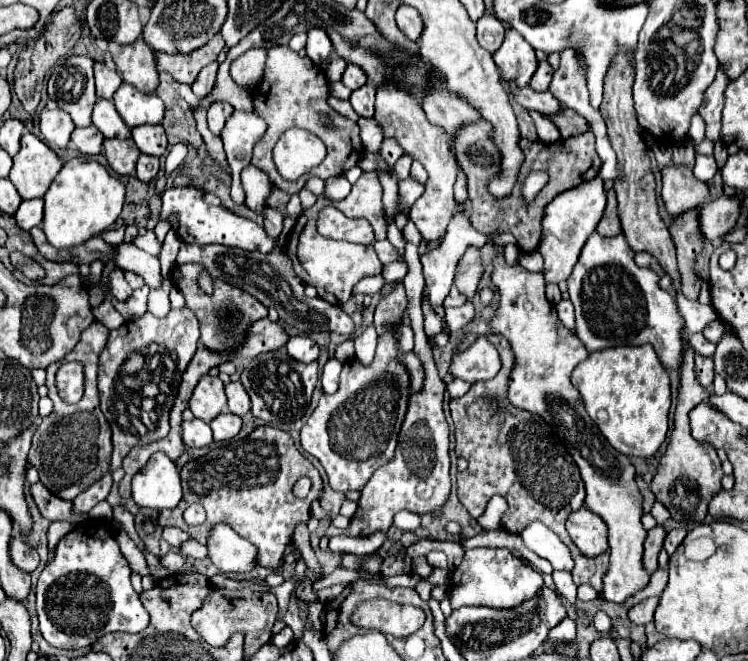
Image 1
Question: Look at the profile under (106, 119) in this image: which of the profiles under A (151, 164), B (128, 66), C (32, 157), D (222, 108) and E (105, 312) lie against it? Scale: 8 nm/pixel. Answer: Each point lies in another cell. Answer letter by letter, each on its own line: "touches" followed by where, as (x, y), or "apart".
A: apart
B: apart
C: apart
D: apart
E: apart

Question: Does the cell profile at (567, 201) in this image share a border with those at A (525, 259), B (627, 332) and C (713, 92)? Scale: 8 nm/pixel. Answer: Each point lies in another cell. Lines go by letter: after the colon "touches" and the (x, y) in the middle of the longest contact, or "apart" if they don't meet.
A: touches (542, 258)
B: touches (579, 255)
C: apart

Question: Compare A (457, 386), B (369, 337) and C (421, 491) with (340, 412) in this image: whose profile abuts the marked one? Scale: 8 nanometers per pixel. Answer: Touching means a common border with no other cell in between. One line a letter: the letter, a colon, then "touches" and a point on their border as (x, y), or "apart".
A: apart
B: touches (373, 354)
C: touches (396, 444)

